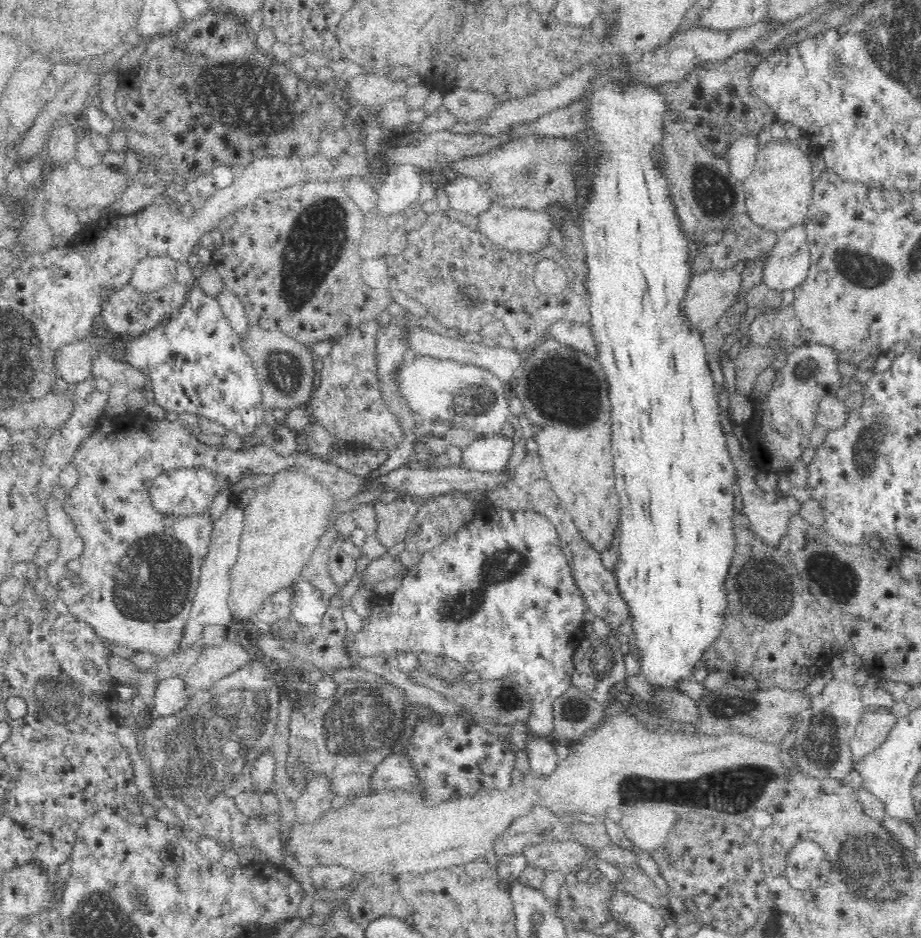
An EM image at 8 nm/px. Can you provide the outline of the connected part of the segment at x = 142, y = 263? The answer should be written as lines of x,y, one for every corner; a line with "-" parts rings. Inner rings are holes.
148,256
144,260
139,260
131,276
130,284
144,294
162,290
166,285
175,282
176,263
158,256
-
164,274
168,276
168,279
164,279

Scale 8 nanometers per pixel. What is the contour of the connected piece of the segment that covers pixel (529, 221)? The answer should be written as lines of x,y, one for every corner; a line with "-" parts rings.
493,202
488,210
484,210
476,216
476,226
478,226
477,232
484,235
490,242
509,251
532,255
542,246
546,246
546,242
549,242
550,230
557,226
557,220
549,212
508,208

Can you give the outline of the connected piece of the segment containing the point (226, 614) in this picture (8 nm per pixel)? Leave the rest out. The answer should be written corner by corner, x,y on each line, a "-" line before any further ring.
235,502
219,516
212,524
212,536
209,536
208,551
204,554
199,568
196,596
193,596
191,615
184,632
184,644
180,650
194,641
204,638
206,627
215,624
228,624
232,620
232,612
228,604
228,595
231,588
230,570
236,564
239,556
239,540
243,531
243,509

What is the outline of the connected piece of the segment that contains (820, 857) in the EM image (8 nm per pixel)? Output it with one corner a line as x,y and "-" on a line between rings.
812,840
798,841
788,854
787,878
794,888
807,891
823,886
830,874
830,862
823,848

